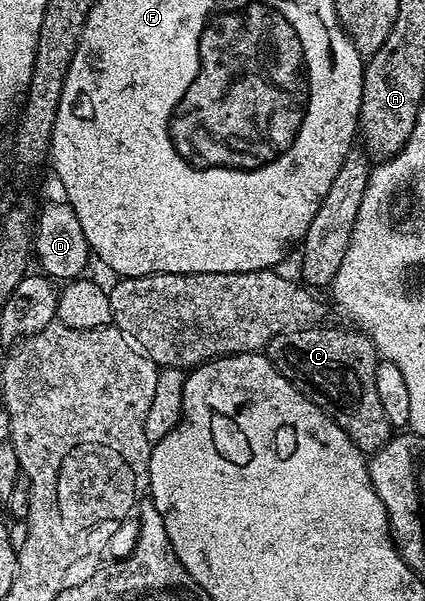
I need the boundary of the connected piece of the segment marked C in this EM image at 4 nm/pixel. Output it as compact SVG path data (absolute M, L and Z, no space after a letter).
M309 326L278 334L266 347L268 360L302 394L314 402L334 421L360 451L371 454L392 439L394 429L382 410L378 389L374 387L374 370L378 353L370 337L355 327L324 328Z

